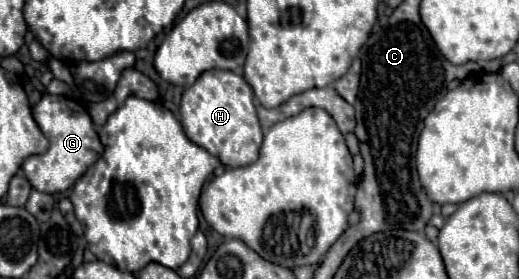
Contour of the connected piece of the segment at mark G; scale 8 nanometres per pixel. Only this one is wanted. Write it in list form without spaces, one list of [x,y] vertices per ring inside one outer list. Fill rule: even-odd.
[[[45,93],[39,103],[33,105],[33,117],[49,139],[49,149],[43,155],[31,155],[23,163],[23,173],[29,183],[41,193],[63,193],[67,191],[103,153],[103,145],[97,137],[93,121],[85,107],[63,97]]]

